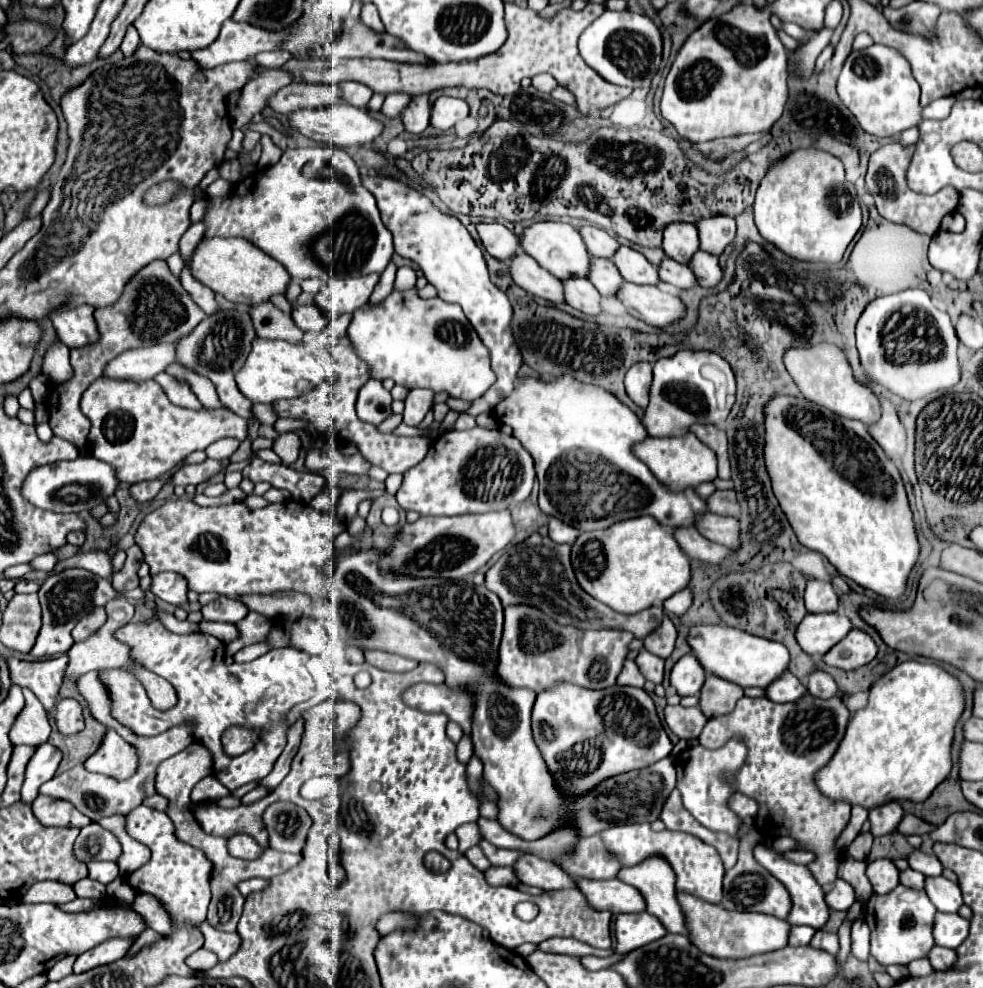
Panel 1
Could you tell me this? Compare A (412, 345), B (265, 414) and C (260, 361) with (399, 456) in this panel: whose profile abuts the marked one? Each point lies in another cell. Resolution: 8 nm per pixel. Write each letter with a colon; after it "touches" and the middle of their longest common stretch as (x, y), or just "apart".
A: touches (357, 354)
B: touches (274, 411)
C: touches (297, 396)

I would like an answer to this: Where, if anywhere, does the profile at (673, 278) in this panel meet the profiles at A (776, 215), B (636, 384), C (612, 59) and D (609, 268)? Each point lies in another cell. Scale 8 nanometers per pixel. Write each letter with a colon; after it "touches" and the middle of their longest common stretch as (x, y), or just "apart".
A: apart
B: apart
C: apart
D: apart

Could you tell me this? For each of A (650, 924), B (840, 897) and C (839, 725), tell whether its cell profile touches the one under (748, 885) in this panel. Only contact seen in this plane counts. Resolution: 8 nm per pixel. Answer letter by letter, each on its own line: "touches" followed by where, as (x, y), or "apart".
A: apart
B: apart
C: touches (759, 830)

